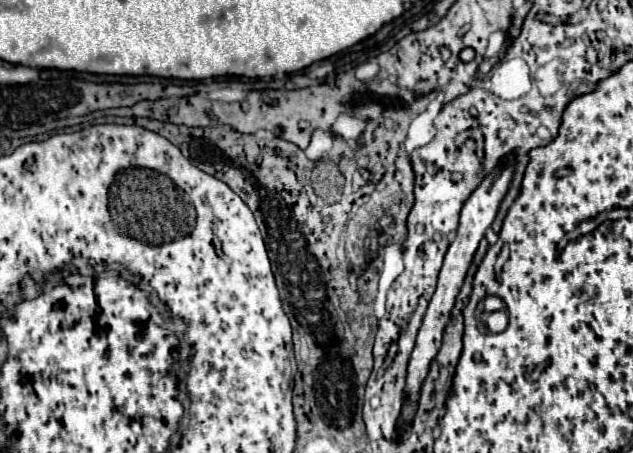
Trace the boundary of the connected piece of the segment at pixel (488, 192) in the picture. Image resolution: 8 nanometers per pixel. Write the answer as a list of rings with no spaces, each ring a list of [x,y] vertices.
[[[505,156],[501,158],[501,162],[495,166],[495,170],[491,174],[485,176],[485,180],[477,186],[477,190],[469,196],[469,200],[465,202],[463,210],[461,210],[461,224],[459,224],[459,230],[445,254],[445,262],[443,262],[443,268],[439,272],[439,284],[437,284],[437,290],[433,294],[433,300],[429,302],[429,308],[425,312],[425,318],[423,318],[423,324],[419,328],[419,334],[417,334],[417,340],[415,340],[415,348],[413,348],[413,354],[411,354],[411,360],[409,360],[409,370],[407,370],[407,384],[405,384],[405,400],[403,400],[403,408],[401,408],[401,418],[397,422],[397,432],[399,436],[403,436],[411,424],[413,424],[413,418],[415,418],[415,412],[417,412],[417,402],[419,402],[419,392],[421,392],[421,384],[423,380],[427,378],[427,372],[429,372],[429,366],[433,362],[433,358],[437,356],[439,348],[441,348],[441,336],[443,336],[443,330],[449,322],[449,316],[451,316],[451,308],[455,304],[455,298],[463,286],[463,280],[465,280],[465,274],[471,266],[471,260],[479,248],[479,242],[483,240],[485,236],[485,230],[491,226],[491,222],[495,220],[497,216],[497,210],[499,210],[499,204],[501,200],[505,198],[509,186],[511,186],[511,180],[513,180],[513,170],[515,170],[515,158],[513,156]]]

